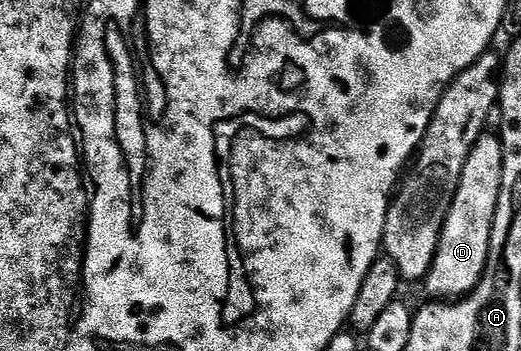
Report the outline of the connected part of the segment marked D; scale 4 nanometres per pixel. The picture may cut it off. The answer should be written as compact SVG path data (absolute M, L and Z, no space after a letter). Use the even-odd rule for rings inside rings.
M483 134L475 142L473 152L467 158L463 166L461 181L457 187L457 193L449 207L449 213L445 219L445 225L439 238L437 253L433 263L428 265L429 277L425 280L425 288L433 298L463 298L476 288L484 275L485 269L490 267L489 247L491 246L491 226L495 226L495 206L499 206L499 190L503 178L503 154L501 153L501 141L496 135Z

